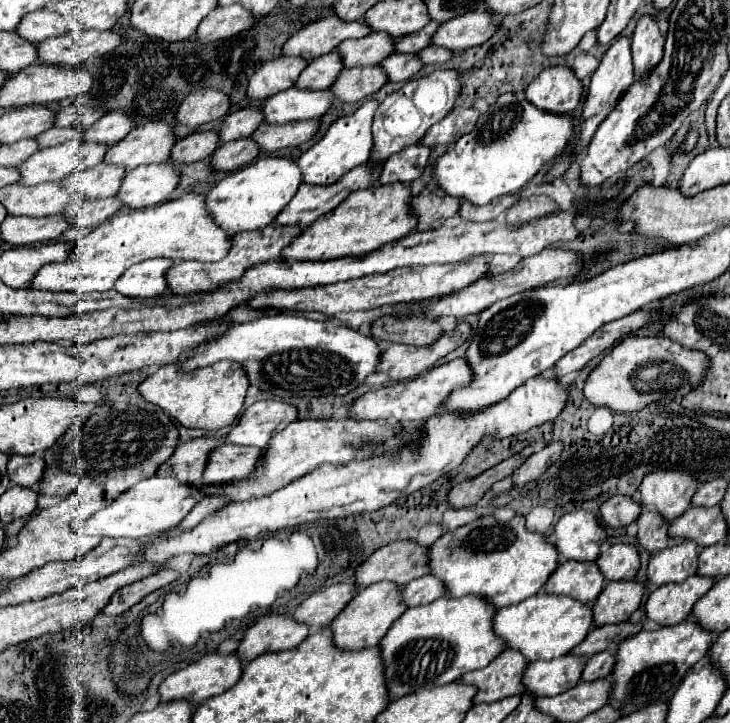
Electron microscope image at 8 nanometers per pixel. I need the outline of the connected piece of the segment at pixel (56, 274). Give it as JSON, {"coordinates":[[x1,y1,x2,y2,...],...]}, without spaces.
{"coordinates":[[188,192,176,200,166,200,144,210,126,210,104,224,100,224,86,238,76,240,66,262,46,264,34,276,32,286,36,290,52,292,106,292,112,290,116,280,132,266,150,258,172,260,198,260,216,262,228,254,228,232,216,228,204,212,204,194]]}

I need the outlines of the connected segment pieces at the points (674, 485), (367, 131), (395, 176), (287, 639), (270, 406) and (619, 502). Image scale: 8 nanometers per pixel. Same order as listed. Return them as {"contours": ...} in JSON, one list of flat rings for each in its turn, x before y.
{"contours":[[[660,470,644,476,638,488,638,502,644,508,656,508,656,512,672,522,678,518,688,506,690,498,696,492,696,480,690,474]],[[368,98,354,114,342,116,336,122,332,122,332,126,320,138,320,142,316,142,312,148,302,152,302,156,298,158,298,164,302,170,302,182,332,184,354,166,364,164,370,158,368,152,372,150,372,116,378,106,380,106,378,100]],[[414,144,410,148,404,148,400,154,392,154,382,170,382,184,392,184,392,182,412,182,422,176,428,158,430,158,430,148,422,144]],[[264,616,246,630,236,654,242,662,250,662,266,652,296,648,306,636,308,626,294,622,290,616]],[[260,400,246,408,226,442,240,446,268,448,268,440,298,418,298,408,278,400]],[[612,496,600,506,600,518,610,528,622,528,622,526,632,524,638,518,640,510,642,506,634,498]]]}

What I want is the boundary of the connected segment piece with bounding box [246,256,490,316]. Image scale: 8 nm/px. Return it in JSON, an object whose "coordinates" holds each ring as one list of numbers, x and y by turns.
{"coordinates":[[478,256,474,260,458,262,458,264,432,264,432,266,406,266,406,268,394,268,386,274,372,274,356,280,336,282,328,286,312,286,302,290,280,290,280,292,260,292,260,296,254,296,246,302,250,308,282,308,290,312,308,312,318,310,328,316,336,316,340,312,356,312,356,310,372,310,382,304,394,304,394,302,412,302,412,300,424,300,438,294,452,294,460,288,466,288,468,284,480,280,490,266,488,256]]}

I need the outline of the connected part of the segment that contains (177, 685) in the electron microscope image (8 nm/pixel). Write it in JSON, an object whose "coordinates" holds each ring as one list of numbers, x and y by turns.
{"coordinates":[[206,654,200,660,188,664,186,668,170,674,160,686,158,686,158,694,160,694,160,704,166,702,174,702,174,700,192,700,192,704,202,704,204,700,226,692,228,688,232,688,238,678,242,674,242,662,238,660,238,656,232,654]]}

